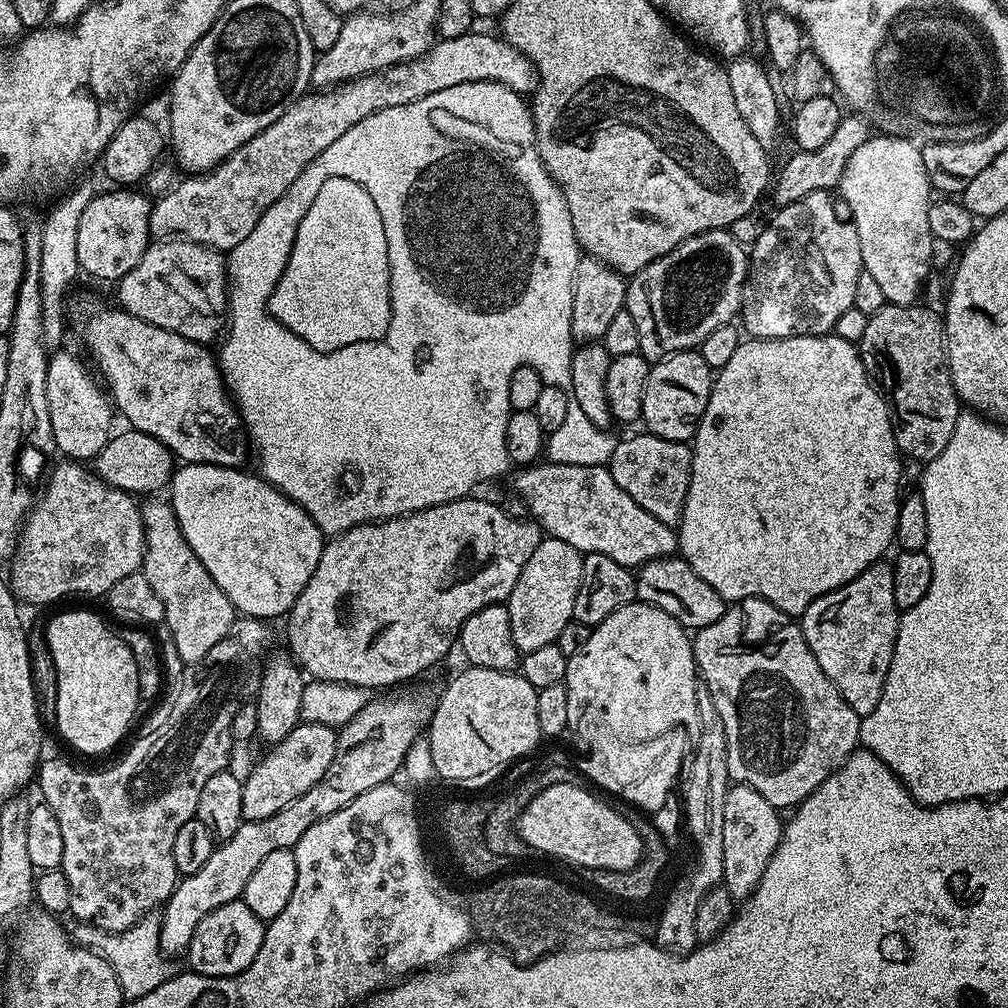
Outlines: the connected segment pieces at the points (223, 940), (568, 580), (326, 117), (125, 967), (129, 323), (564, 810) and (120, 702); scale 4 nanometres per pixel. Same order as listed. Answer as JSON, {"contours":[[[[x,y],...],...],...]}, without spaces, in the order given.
{"contours":[[[[243,899],[226,902],[226,906],[218,906],[218,910],[210,910],[210,914],[206,914],[206,918],[202,918],[202,922],[198,922],[198,926],[190,938],[186,953],[187,967],[191,971],[197,972],[199,976],[211,978],[236,976],[242,970],[246,970],[246,966],[250,966],[250,962],[254,962],[254,958],[258,958],[258,950],[262,950],[265,927],[265,921],[260,920],[258,914],[254,914],[254,910],[250,910],[250,906],[244,904]]],[[[551,538],[541,539],[538,550],[530,554],[530,562],[522,566],[522,574],[518,574],[518,582],[514,582],[506,601],[510,634],[514,634],[514,646],[519,652],[555,644],[558,634],[573,620],[574,594],[578,594],[578,582],[582,582],[583,561],[584,556],[574,546]]],[[[473,30],[458,38],[446,40],[437,39],[432,49],[422,54],[417,60],[407,60],[404,64],[395,64],[382,72],[371,72],[369,76],[359,76],[357,80],[347,80],[335,88],[327,90],[312,90],[295,100],[266,130],[254,134],[250,142],[246,142],[232,156],[228,156],[217,168],[203,174],[192,174],[175,186],[168,189],[163,196],[153,203],[150,214],[150,230],[156,238],[186,238],[195,244],[205,244],[207,248],[215,248],[221,254],[232,251],[238,242],[250,235],[250,230],[258,226],[258,218],[294,186],[294,178],[331,146],[337,138],[342,138],[350,126],[358,126],[362,118],[374,114],[390,106],[406,106],[410,102],[418,102],[418,98],[426,98],[430,94],[438,94],[438,90],[450,90],[450,86],[458,86],[465,82],[496,81],[508,89],[523,96],[531,95],[540,84],[540,76],[532,60],[526,58],[516,47],[510,46],[503,37],[482,34]]],[[[149,914],[130,930],[125,932],[107,932],[101,928],[95,928],[92,924],[73,923],[70,935],[81,948],[90,948],[98,953],[101,958],[114,970],[118,978],[118,986],[122,990],[125,1001],[137,1000],[150,990],[158,990],[162,982],[166,982],[171,976],[176,975],[177,965],[165,957],[160,950],[160,918],[159,915]]],[[[88,304],[81,310],[80,316],[84,319],[80,324],[80,336],[100,367],[102,380],[104,375],[103,383],[110,393],[115,411],[128,419],[129,429],[158,438],[158,442],[166,445],[177,461],[186,464],[217,464],[223,468],[240,468],[243,465],[249,445],[240,413],[224,386],[224,373],[217,357],[213,353],[211,356],[205,345],[182,338],[182,334],[162,330],[162,326],[142,322],[142,318],[134,318],[134,314],[119,306],[107,308],[104,304]]],[[[579,783],[555,784],[546,786],[531,802],[522,810],[519,820],[516,822],[515,831],[536,852],[545,852],[548,856],[557,856],[560,860],[569,860],[580,868],[587,870],[630,870],[644,855],[644,843],[640,841],[640,835],[635,823],[627,820],[620,812],[615,812],[604,800],[592,800],[592,796],[584,788],[579,788]]],[[[60,612],[46,624],[46,635],[58,674],[54,727],[74,751],[100,756],[110,751],[127,734],[136,716],[136,707],[141,707],[138,666],[134,666],[134,654],[130,654],[130,646],[122,642],[120,635],[111,632],[92,612]]]]}

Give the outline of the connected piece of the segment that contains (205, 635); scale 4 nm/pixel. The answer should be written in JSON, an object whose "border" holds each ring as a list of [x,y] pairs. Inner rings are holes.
{"border":[[[148,498],[143,501],[140,517],[144,527],[144,567],[142,569],[146,582],[150,582],[154,594],[162,598],[164,607],[164,624],[174,638],[174,646],[178,646],[178,655],[185,666],[196,664],[230,630],[230,626],[238,618],[238,613],[230,598],[222,594],[218,582],[210,578],[210,570],[198,562],[194,550],[190,550],[190,542],[182,534],[178,526],[178,518],[174,514],[171,503],[167,499]]]}

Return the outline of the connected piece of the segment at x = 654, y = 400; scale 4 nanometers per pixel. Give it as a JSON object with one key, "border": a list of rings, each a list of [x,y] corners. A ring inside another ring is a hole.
{"border":[[[696,350],[673,352],[663,360],[655,361],[648,369],[640,411],[642,424],[648,427],[645,429],[658,438],[691,441],[706,410],[706,402],[710,402],[713,379],[714,369],[706,366],[706,362]]]}

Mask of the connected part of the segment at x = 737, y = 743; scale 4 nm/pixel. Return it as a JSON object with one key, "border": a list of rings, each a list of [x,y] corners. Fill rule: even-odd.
{"border":[[[740,606],[725,607],[722,618],[718,622],[710,622],[710,626],[695,629],[692,636],[692,653],[696,659],[699,679],[710,690],[710,698],[714,698],[714,706],[718,715],[722,717],[722,726],[726,726],[726,750],[728,751],[728,775],[737,784],[749,784],[766,802],[770,802],[778,810],[795,809],[804,801],[830,774],[834,774],[841,766],[851,758],[852,753],[857,751],[860,744],[860,722],[862,717],[838,694],[834,682],[826,678],[822,666],[818,666],[818,658],[810,650],[806,642],[804,632],[795,623],[789,622],[784,628],[774,633],[767,641],[755,646],[746,646],[743,640],[743,610]]]}

